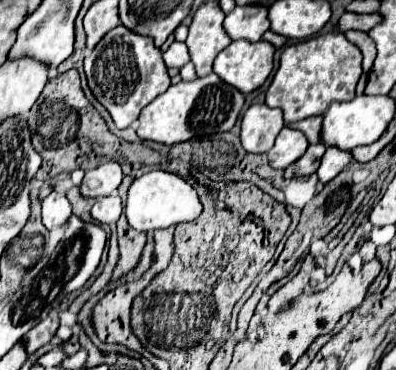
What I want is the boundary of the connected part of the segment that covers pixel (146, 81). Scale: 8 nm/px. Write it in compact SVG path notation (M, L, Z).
M117 25L105 33L105 37L93 47L93 51L85 57L85 73L89 89L109 111L117 129L133 125L139 119L141 109L149 105L159 93L167 91L171 83L161 47L153 45L151 37L141 37L139 33L125 29L125 25Z

